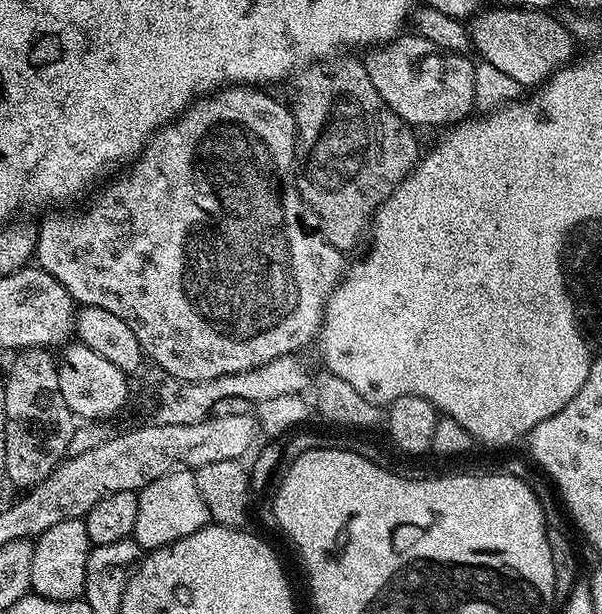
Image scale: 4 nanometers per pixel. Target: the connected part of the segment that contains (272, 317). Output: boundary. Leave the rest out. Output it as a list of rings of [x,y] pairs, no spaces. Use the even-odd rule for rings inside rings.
[[[229,84],[196,99],[176,121],[160,127],[145,144],[142,153],[137,154],[127,168],[121,169],[109,186],[101,185],[100,195],[81,214],[52,212],[49,213],[52,215],[38,226],[35,265],[50,272],[50,276],[54,276],[54,280],[58,280],[58,284],[62,284],[62,288],[66,288],[66,292],[70,292],[70,296],[75,298],[80,306],[106,308],[106,312],[114,312],[118,320],[126,320],[130,332],[138,336],[141,351],[147,357],[149,354],[155,365],[161,366],[170,376],[180,381],[208,381],[231,373],[249,372],[260,365],[270,364],[278,357],[295,355],[311,342],[313,345],[314,339],[319,335],[320,326],[324,323],[328,298],[335,292],[346,273],[345,255],[333,248],[323,234],[312,234],[311,229],[306,228],[305,223],[300,221],[301,207],[297,205],[296,192],[296,121],[285,103],[283,106],[278,99],[264,93],[268,92],[255,86]]]

